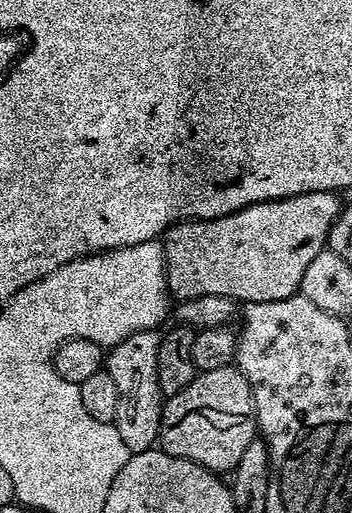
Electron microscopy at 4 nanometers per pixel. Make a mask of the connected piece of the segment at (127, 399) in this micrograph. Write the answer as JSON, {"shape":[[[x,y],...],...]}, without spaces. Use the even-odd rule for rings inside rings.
{"shape":[[[157,330],[134,331],[124,341],[109,348],[104,369],[116,381],[120,392],[120,405],[116,405],[113,425],[120,433],[124,445],[132,453],[151,450],[159,442],[158,430],[162,424],[164,396],[158,384],[158,350],[162,335]]]}

